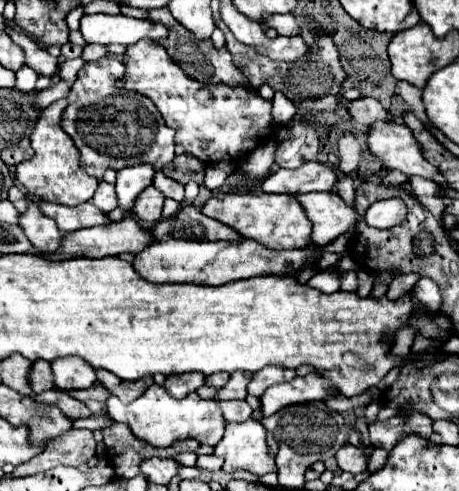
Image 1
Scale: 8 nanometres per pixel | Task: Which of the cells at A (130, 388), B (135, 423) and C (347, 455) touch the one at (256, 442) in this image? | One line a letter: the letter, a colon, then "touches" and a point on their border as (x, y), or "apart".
A: apart
B: touches (223, 434)
C: apart

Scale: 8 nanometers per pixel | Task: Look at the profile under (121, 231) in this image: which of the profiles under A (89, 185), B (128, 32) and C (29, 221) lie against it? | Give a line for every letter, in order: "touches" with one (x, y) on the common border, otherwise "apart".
A: apart
B: apart
C: touches (60, 242)

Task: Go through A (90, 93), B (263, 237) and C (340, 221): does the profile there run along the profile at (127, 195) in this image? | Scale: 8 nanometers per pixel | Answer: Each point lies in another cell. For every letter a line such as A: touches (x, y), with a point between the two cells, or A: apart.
A: touches (138, 163)
B: apart
C: apart

